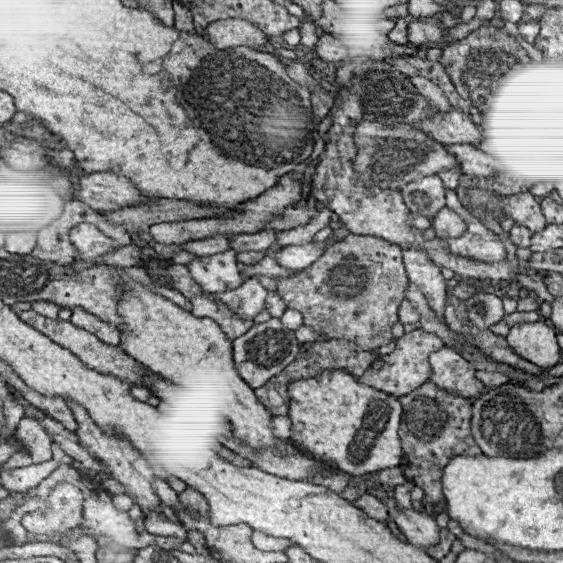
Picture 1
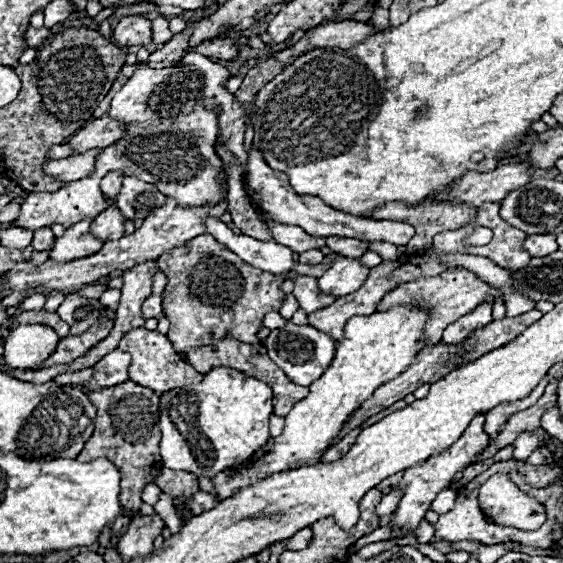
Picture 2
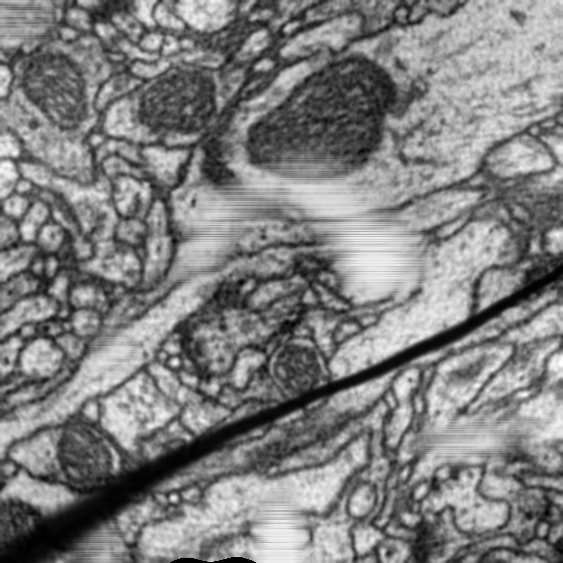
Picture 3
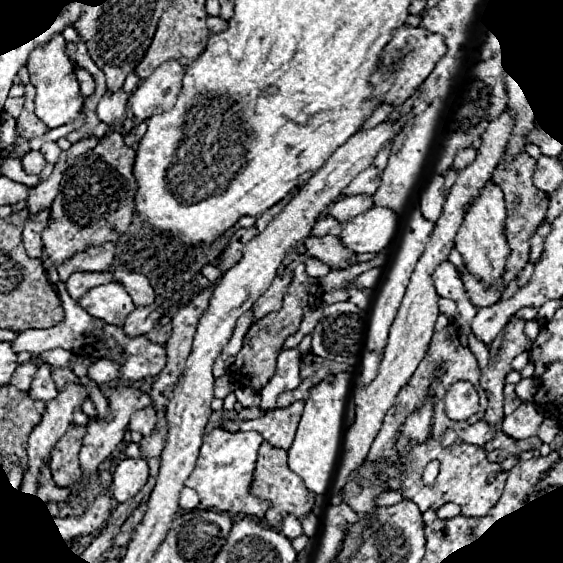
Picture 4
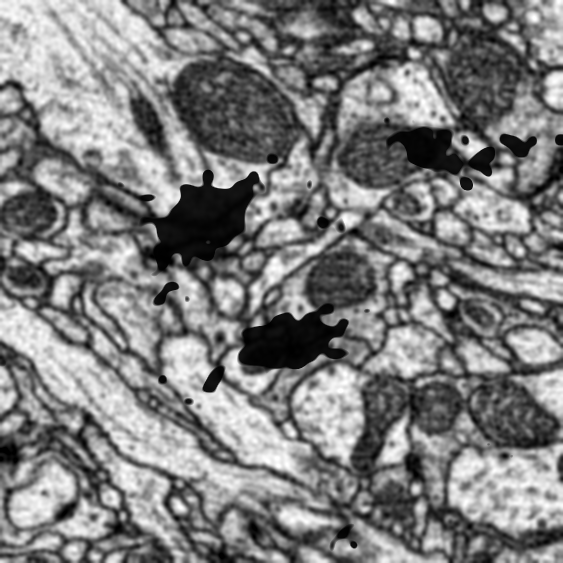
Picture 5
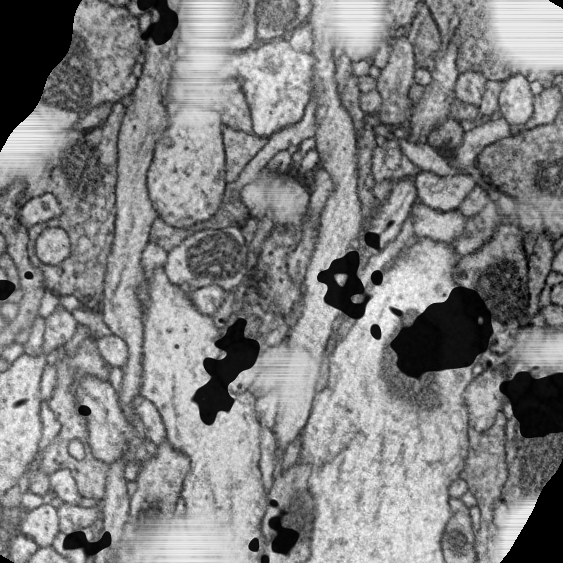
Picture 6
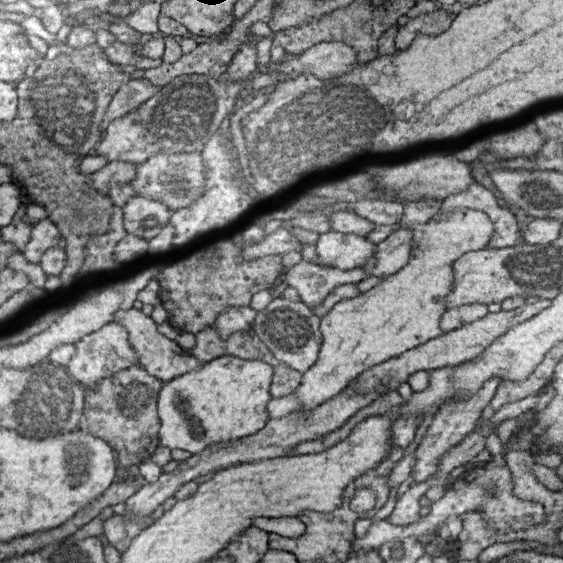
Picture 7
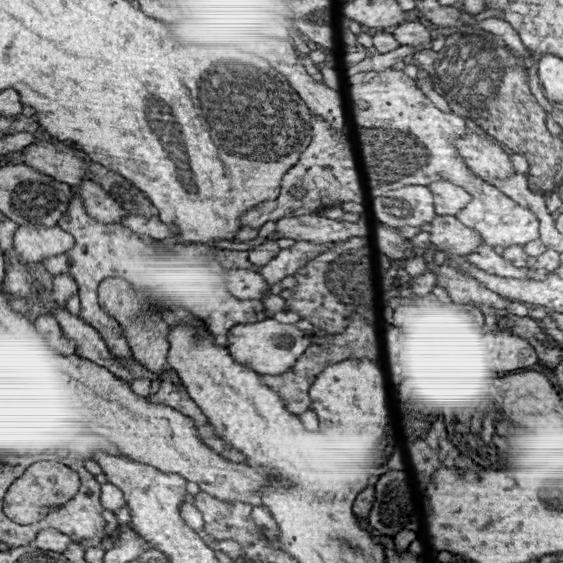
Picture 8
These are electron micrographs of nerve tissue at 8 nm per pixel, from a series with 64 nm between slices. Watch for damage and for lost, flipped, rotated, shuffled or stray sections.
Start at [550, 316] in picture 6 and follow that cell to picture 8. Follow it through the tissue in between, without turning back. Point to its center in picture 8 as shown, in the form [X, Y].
[383, 42]

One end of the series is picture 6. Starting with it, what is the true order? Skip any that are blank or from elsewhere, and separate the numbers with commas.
6, 4, 3, 7, 1, 2, 5, 8

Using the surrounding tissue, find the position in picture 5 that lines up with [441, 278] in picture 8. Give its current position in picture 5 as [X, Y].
[449, 274]

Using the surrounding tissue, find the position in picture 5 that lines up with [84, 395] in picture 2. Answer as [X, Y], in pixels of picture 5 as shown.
[482, 387]

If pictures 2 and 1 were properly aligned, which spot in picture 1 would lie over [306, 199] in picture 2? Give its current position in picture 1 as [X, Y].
[256, 199]

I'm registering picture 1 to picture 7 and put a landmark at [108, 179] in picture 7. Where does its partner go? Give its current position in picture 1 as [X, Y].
[462, 156]

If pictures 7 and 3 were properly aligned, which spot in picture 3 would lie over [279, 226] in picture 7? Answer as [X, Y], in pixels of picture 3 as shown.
[296, 269]

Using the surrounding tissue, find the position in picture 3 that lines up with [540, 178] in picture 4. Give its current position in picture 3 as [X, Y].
[551, 358]

